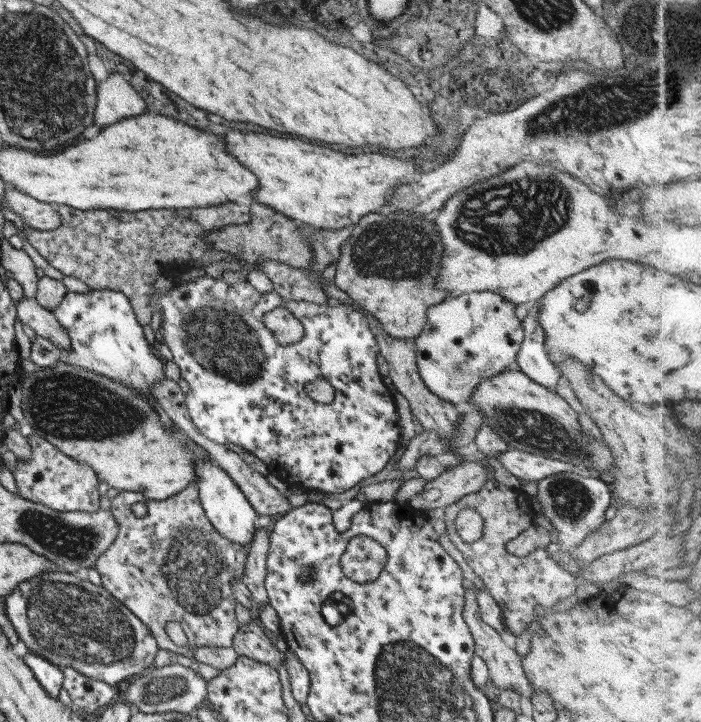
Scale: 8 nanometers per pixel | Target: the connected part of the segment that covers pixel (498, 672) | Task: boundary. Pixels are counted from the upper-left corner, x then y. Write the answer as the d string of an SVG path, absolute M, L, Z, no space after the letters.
M473 582L465 583L465 606L462 614L475 642L475 654L486 663L490 681L499 689L507 689L510 687L514 688L516 692L519 692L520 696L532 696L534 691L530 687L526 674L524 674L524 668L522 668L523 657L518 655L514 648L511 648L504 642L500 637L500 633L482 621L480 617L480 606L478 606L478 602L476 602L474 590Z

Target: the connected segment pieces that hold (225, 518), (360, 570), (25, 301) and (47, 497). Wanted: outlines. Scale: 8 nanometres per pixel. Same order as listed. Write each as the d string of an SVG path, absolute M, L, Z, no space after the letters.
M198 461L195 464L195 474L197 474L201 505L210 524L216 527L216 532L222 538L226 538L238 546L250 548L254 534L257 532L256 524L254 524L257 512L248 502L246 495L228 476L228 473L212 461Z
M366 536L350 540L340 560L342 573L357 583L372 582L385 568L388 556L384 547Z
M26 295L15 304L15 307L17 318L22 324L30 326L40 341L58 346L60 350L69 351L70 337L65 328L56 320L53 311L40 306L35 297L28 298Z
M27 430L28 442L31 444L32 456L29 460L18 460L18 466L12 472L19 496L30 502L43 504L59 513L70 511L96 512L100 510L100 494L98 493L98 484L100 483L95 472L87 464L80 464L77 460L62 454L53 444L44 440L40 435Z

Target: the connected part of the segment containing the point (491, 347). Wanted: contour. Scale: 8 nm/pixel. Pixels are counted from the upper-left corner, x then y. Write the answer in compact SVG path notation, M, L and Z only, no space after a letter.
M485 290L462 294L456 298L446 298L427 310L426 326L415 340L417 367L421 380L441 399L455 405L466 402L466 406L470 404L468 408L472 408L470 397L479 382L505 371L510 366L516 366L515 356L523 339L523 323L516 316L515 305L503 296Z

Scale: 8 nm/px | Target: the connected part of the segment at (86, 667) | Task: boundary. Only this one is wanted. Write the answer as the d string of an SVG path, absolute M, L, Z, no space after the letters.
M72 573L38 574L4 597L4 605L27 651L110 686L151 669L160 650L150 629L110 592Z

